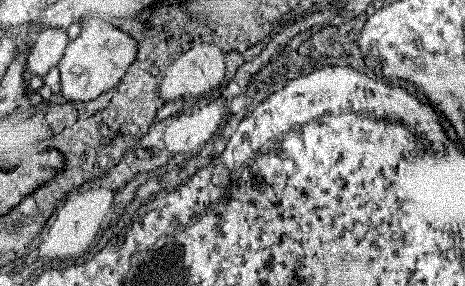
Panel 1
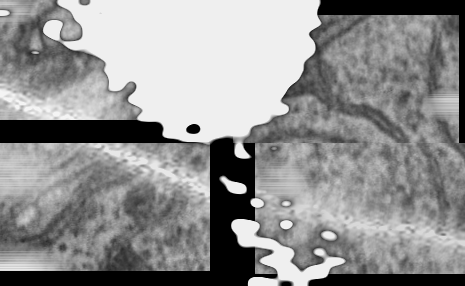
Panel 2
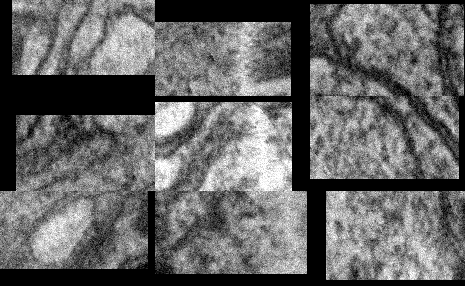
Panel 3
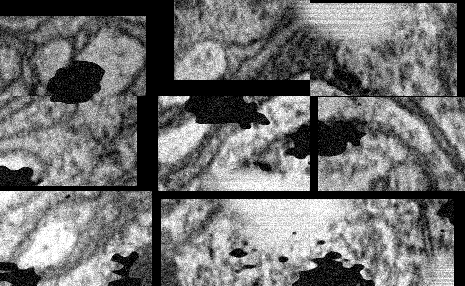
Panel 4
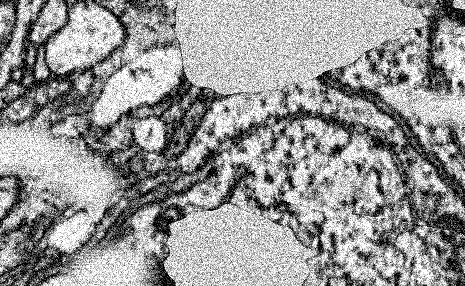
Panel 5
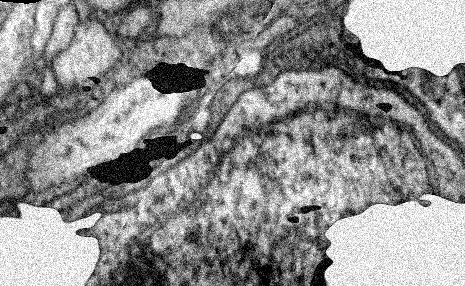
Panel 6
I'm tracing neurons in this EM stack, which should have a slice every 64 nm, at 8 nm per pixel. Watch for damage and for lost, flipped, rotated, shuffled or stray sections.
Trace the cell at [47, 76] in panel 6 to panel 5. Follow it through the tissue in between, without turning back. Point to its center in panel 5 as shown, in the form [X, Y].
[42, 72]

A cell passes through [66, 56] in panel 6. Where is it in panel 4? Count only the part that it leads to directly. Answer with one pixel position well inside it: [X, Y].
[114, 60]

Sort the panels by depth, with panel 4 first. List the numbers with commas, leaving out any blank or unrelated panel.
4, 1, 3, 5, 2, 6

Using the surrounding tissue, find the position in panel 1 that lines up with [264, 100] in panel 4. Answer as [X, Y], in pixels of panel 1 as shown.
[277, 90]

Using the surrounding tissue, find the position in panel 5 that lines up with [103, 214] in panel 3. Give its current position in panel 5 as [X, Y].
[122, 212]

